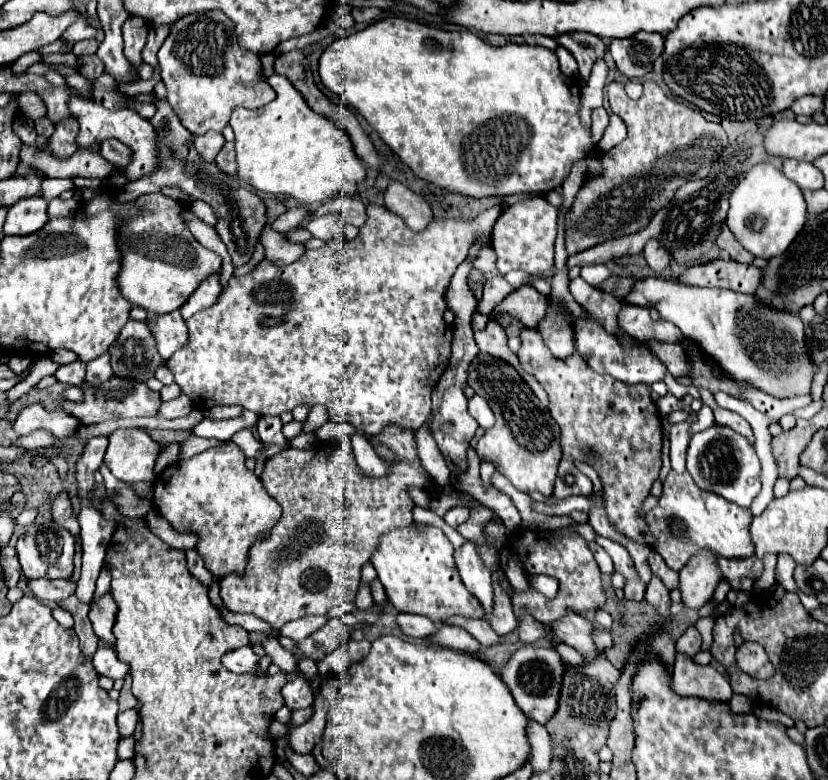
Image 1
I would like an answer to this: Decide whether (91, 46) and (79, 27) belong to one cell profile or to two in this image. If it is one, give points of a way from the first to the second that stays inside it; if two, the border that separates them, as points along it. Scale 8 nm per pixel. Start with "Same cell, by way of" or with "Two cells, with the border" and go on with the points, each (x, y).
Two cells, with the border (72, 52), (74, 43), (84, 41), (85, 39), (94, 39)

